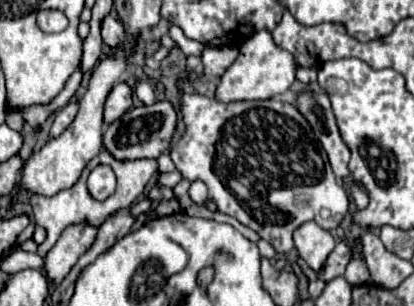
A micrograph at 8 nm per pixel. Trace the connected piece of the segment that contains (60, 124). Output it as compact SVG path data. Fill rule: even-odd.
M68 102L64 108L60 108L56 112L56 116L54 116L54 122L52 122L52 128L50 128L50 136L52 138L60 136L70 126L70 122L76 118L76 114L78 114L78 104L76 102Z

